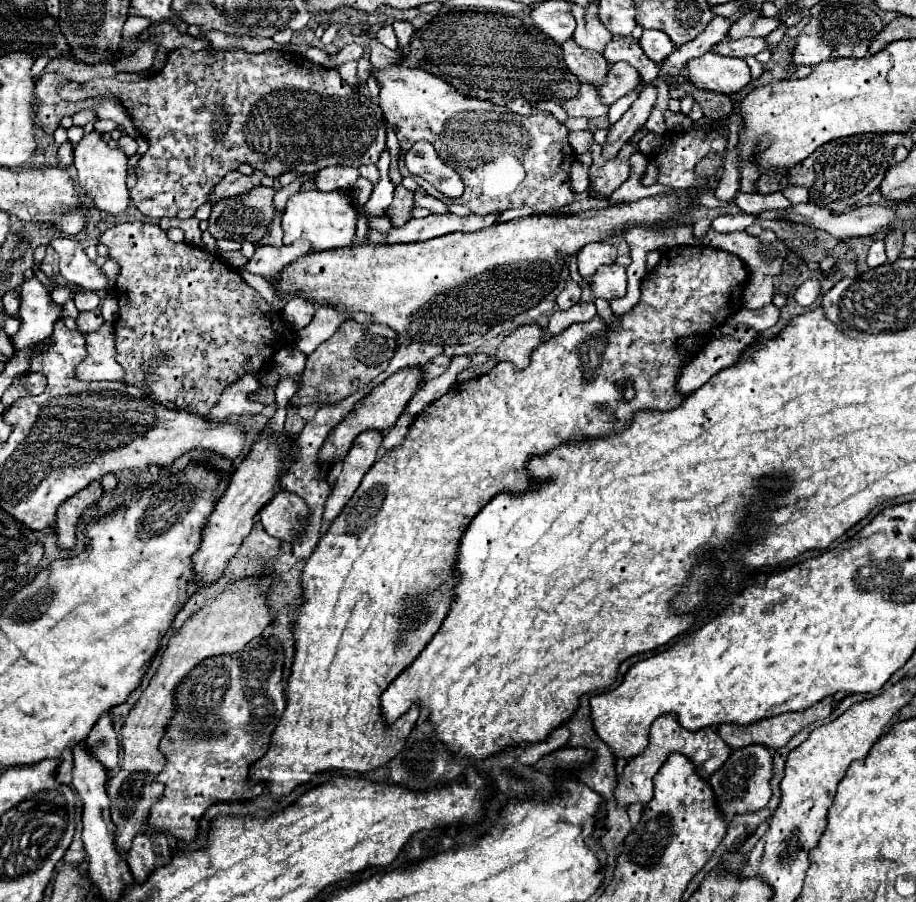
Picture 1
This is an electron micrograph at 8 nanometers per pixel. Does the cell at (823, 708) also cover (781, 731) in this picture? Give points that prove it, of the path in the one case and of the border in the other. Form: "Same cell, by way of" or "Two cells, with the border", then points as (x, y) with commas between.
Same cell, by way of (797, 717), (783, 718), (778, 727)

